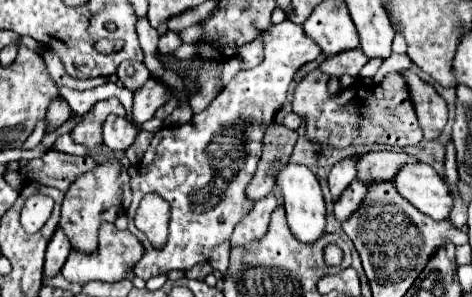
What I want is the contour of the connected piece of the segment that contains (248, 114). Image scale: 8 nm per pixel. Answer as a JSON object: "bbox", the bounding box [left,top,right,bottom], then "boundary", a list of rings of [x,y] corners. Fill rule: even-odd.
{"bbox":[126,19,320,281],"boundary":[[[288,19],[280,25],[270,25],[260,35],[264,41],[264,61],[250,71],[238,73],[234,81],[216,95],[210,107],[194,115],[190,123],[180,127],[162,127],[154,133],[154,139],[140,161],[138,175],[130,181],[132,205],[126,213],[128,231],[146,247],[144,257],[134,267],[134,273],[144,281],[174,269],[186,271],[208,259],[212,249],[232,235],[234,225],[254,205],[246,199],[244,189],[254,177],[256,165],[262,157],[264,133],[260,133],[260,129],[274,123],[274,115],[286,103],[286,91],[296,71],[320,55],[320,47],[304,35],[302,25]],[[146,193],[158,193],[170,203],[170,233],[166,245],[160,249],[152,247],[152,243],[146,241],[146,235],[138,231],[132,221],[138,201]],[[220,217],[226,217],[225,222],[218,223]]]}

